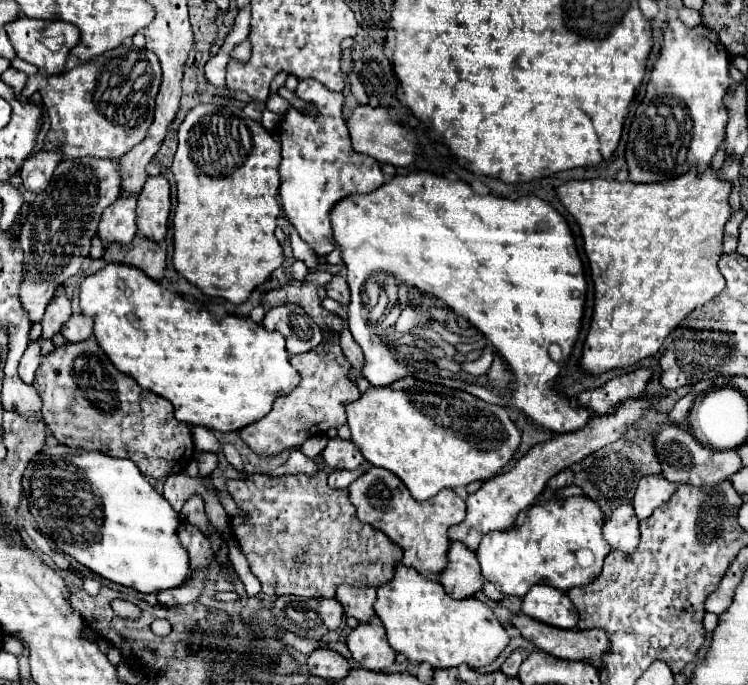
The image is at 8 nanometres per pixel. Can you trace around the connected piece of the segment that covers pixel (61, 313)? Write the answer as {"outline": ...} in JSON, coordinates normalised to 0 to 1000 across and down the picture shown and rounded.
{"outline":[[[83,422],[80,431],[75,431],[72,439],[64,442],[64,448],[61,448],[61,457],[56,463],[56,474],[59,474],[56,495],[70,495],[72,489],[78,489],[83,474],[91,466],[94,466],[94,439],[86,431],[86,422]]]}

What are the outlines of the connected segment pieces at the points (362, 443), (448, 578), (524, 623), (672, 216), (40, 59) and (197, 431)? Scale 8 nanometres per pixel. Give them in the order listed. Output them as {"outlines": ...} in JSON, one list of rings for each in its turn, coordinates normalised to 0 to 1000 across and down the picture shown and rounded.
{"outlines":[[[[537,550],[516,565],[497,562],[476,585],[463,588],[460,597],[465,606],[465,623],[471,629],[471,644],[487,670],[500,682],[511,682],[532,693],[559,731],[580,726],[594,711],[610,714],[639,699],[650,702],[679,679],[695,647],[695,629],[668,591],[658,591],[623,571],[570,559],[556,550]]],[[[602,790],[599,822],[594,834],[586,839],[586,848],[607,874],[636,869],[647,851],[636,807],[620,799],[620,793],[615,790]]],[[[698,895],[687,898],[684,909],[695,918],[695,924],[703,933],[717,939],[725,950],[749,962],[805,962],[816,953],[816,933],[805,918],[746,918],[725,907],[709,904]]],[[[944,247],[939,255],[920,250],[912,261],[901,261],[901,267],[850,270],[799,258],[794,264],[759,264],[746,273],[751,299],[775,331],[794,410],[794,454],[773,530],[778,545],[805,547],[877,518],[888,495],[922,454],[952,439],[968,422],[968,404],[957,384],[965,375],[968,328],[976,320],[976,279],[979,267],[960,261],[960,253],[952,247]]],[[[35,22],[21,25],[19,31],[8,34],[11,57],[16,60],[21,77],[27,86],[48,95],[64,109],[78,109],[88,104],[88,83],[94,77],[94,69],[104,63],[104,42],[94,34],[79,28],[40,28]]],[[[259,623],[257,632],[259,632],[262,655],[281,658],[281,661],[291,661],[294,658],[294,653],[289,653],[289,638],[286,638],[286,632],[281,626],[275,626],[275,623]]]]}

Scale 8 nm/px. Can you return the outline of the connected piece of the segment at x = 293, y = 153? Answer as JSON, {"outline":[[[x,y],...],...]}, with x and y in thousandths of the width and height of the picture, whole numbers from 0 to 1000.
{"outline":[[[409,115],[401,118],[396,142],[422,150],[428,168],[417,174],[404,168],[393,156],[385,156],[380,168],[380,177],[372,188],[372,203],[377,212],[377,235],[372,241],[374,293],[385,314],[385,323],[393,328],[401,349],[409,352],[425,375],[436,375],[449,361],[439,323],[447,296],[473,282],[495,282],[505,276],[513,267],[513,255],[503,232],[471,218],[463,174],[457,168],[457,136],[439,133],[436,127],[430,127],[430,121]]]}

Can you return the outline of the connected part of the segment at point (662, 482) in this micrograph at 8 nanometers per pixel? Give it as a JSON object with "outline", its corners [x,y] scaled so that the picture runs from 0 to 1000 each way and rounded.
{"outline":[[[864,693],[856,699],[853,714],[848,720],[845,737],[848,737],[848,749],[850,755],[858,761],[864,755],[869,755],[869,749],[888,737],[898,720],[904,717],[904,708],[890,702],[885,693]]]}

